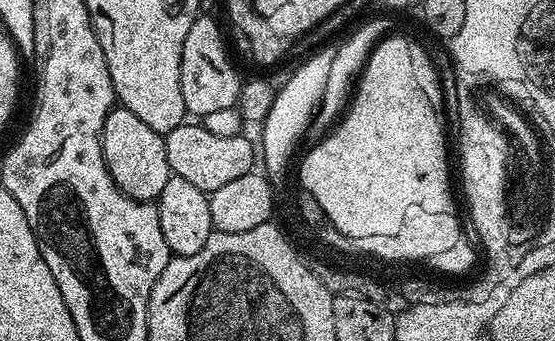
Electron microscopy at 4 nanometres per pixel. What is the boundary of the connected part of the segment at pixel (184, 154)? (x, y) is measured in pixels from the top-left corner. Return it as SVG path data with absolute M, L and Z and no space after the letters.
M201 123L190 124L177 125L171 133L165 134L171 174L191 182L209 195L240 179L240 175L248 175L255 168L256 145L246 135L212 135L212 131L208 131Z

